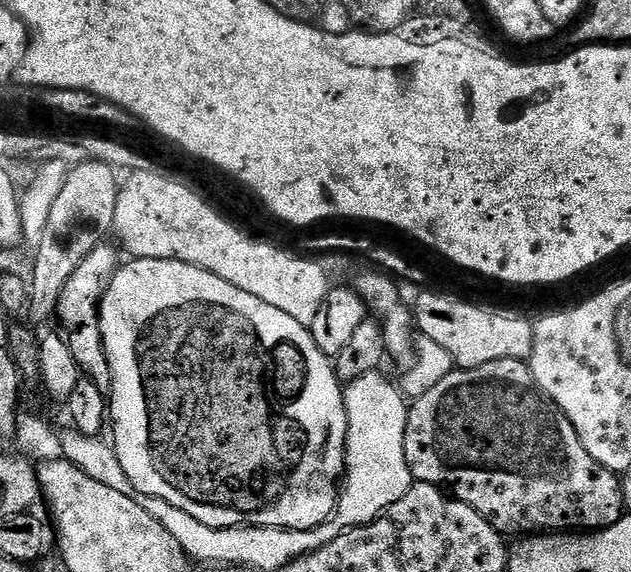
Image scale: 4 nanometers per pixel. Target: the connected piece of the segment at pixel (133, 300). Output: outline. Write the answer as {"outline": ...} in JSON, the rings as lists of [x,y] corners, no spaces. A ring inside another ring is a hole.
{"outline":[[[131,259],[124,262],[115,274],[103,298],[103,304],[99,307],[99,324],[103,333],[103,348],[107,354],[109,376],[111,375],[109,419],[113,427],[115,423],[113,446],[121,461],[121,469],[125,469],[125,477],[129,477],[129,481],[133,481],[138,494],[161,497],[161,501],[169,501],[169,505],[189,513],[189,517],[197,517],[197,521],[210,527],[280,527],[281,529],[308,531],[314,527],[320,527],[334,516],[335,508],[339,506],[339,493],[347,469],[347,410],[343,400],[345,387],[340,383],[339,376],[335,374],[332,360],[323,355],[321,349],[317,349],[317,341],[313,341],[308,328],[293,321],[293,317],[289,317],[289,313],[281,313],[281,309],[273,309],[273,305],[265,305],[265,301],[261,301],[261,297],[253,297],[253,293],[245,293],[245,289],[237,289],[237,285],[229,285],[229,281],[221,281],[221,277],[217,277],[205,269],[182,263],[176,259]]]}

